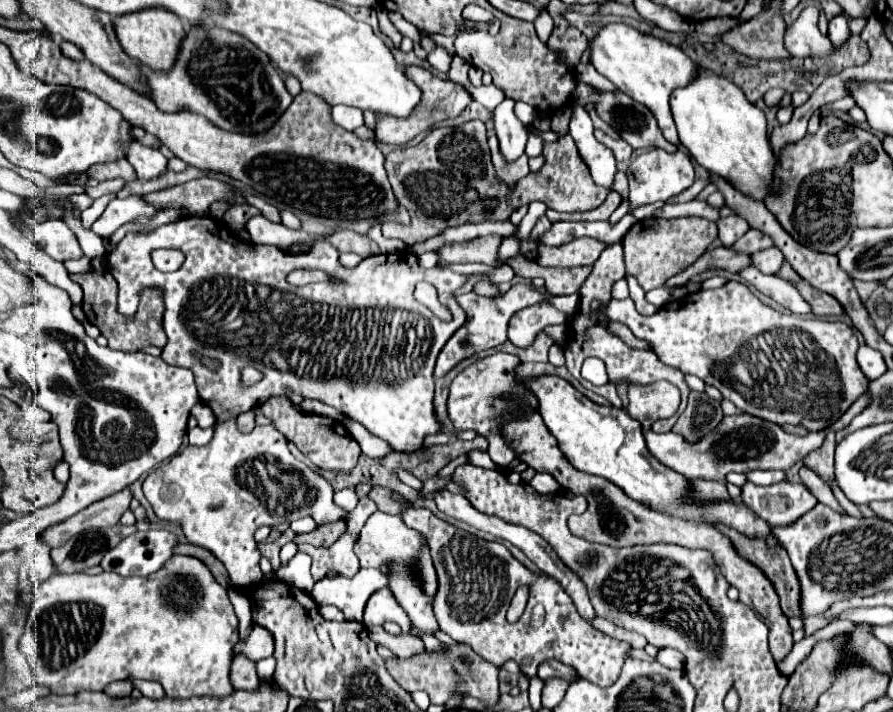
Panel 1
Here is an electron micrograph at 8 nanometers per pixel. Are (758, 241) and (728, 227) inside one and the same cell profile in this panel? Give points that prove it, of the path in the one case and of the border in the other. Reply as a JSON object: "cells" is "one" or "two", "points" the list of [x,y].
{"cells":"two","points":[[731,247],[737,240],[739,240],[739,238],[741,238],[741,236],[744,236],[750,229]]}

